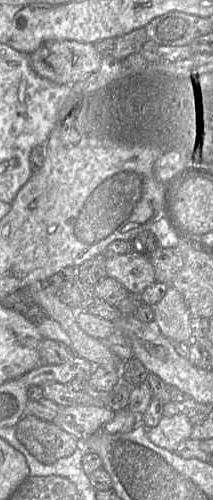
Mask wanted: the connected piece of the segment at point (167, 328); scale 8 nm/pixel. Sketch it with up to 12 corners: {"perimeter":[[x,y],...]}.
{"perimeter":[[168,285],[154,305],[153,325],[172,341],[190,343],[190,311]]}

